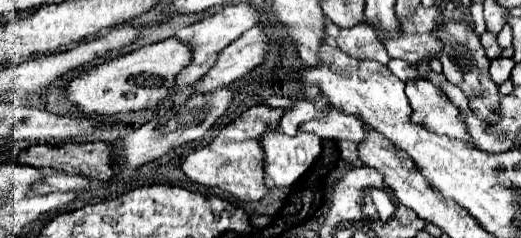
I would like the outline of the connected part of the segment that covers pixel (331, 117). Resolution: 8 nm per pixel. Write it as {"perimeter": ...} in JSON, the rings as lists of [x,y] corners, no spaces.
{"perimeter":[[[329,106],[326,119],[306,122],[301,125],[301,129],[313,132],[321,138],[341,138],[341,140],[351,140],[351,142],[361,142],[367,134],[367,126],[361,122],[359,116],[341,114]]]}

